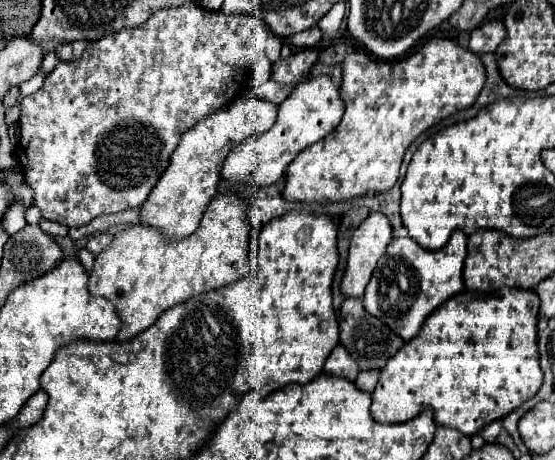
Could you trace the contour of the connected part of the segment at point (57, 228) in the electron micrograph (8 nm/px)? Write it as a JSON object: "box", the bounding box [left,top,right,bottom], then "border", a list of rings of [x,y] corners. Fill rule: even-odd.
{"box":[39,220,69,236],"border":[[[43,220],[39,226],[49,236],[67,236],[67,230],[69,230],[67,226],[61,226],[61,224],[55,224],[55,222],[49,222],[49,220]]]}

